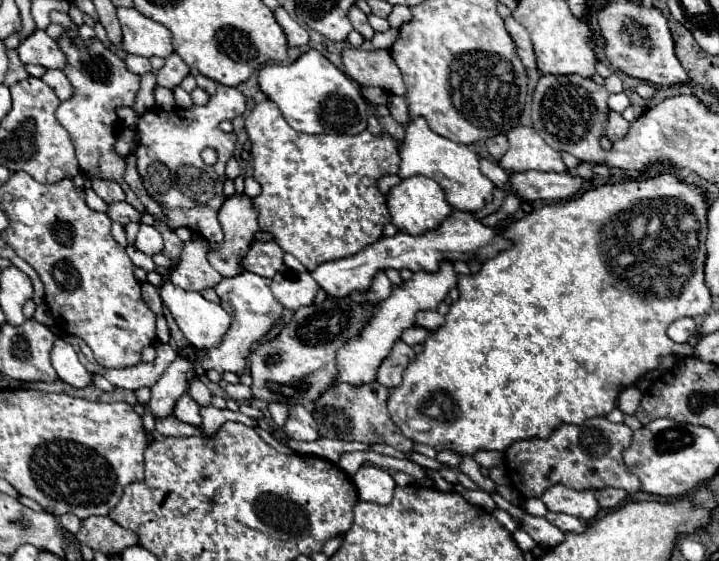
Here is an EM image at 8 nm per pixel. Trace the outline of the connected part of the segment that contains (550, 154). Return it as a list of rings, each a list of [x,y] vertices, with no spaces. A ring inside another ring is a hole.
[[[517,125],[507,133],[509,149],[499,161],[505,171],[553,171],[565,173],[565,163],[559,151],[549,147],[533,127]]]

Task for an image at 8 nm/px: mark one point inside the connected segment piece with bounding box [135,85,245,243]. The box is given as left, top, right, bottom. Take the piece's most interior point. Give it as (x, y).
(169, 160)

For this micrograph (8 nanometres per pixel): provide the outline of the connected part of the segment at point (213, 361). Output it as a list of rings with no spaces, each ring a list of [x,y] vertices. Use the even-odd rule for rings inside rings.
[[[245,271],[235,277],[227,277],[215,285],[215,293],[221,299],[221,307],[229,311],[233,323],[227,335],[223,337],[223,343],[217,349],[213,349],[211,353],[203,351],[203,357],[197,361],[197,375],[203,375],[209,369],[217,369],[219,373],[223,371],[241,373],[245,369],[247,357],[251,353],[251,345],[261,341],[283,317],[283,305],[273,297],[269,283],[271,281],[267,277]]]

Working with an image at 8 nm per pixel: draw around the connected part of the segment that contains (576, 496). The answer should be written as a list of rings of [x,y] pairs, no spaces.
[[[553,485],[539,499],[549,511],[567,513],[583,521],[591,521],[599,511],[595,491],[575,491],[565,485]]]

